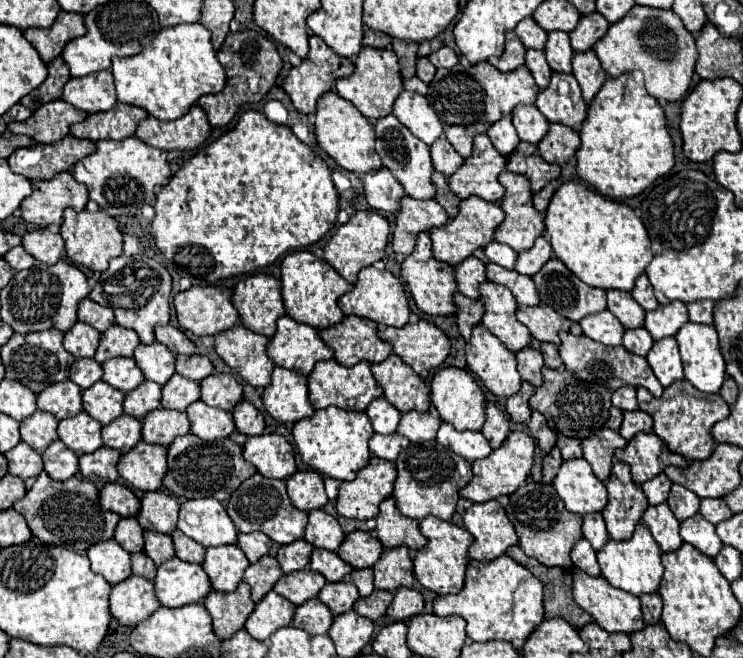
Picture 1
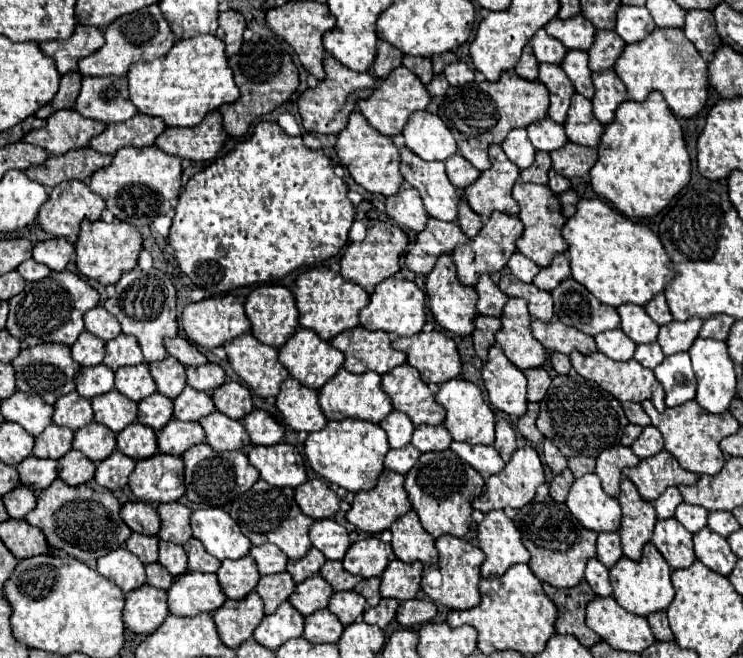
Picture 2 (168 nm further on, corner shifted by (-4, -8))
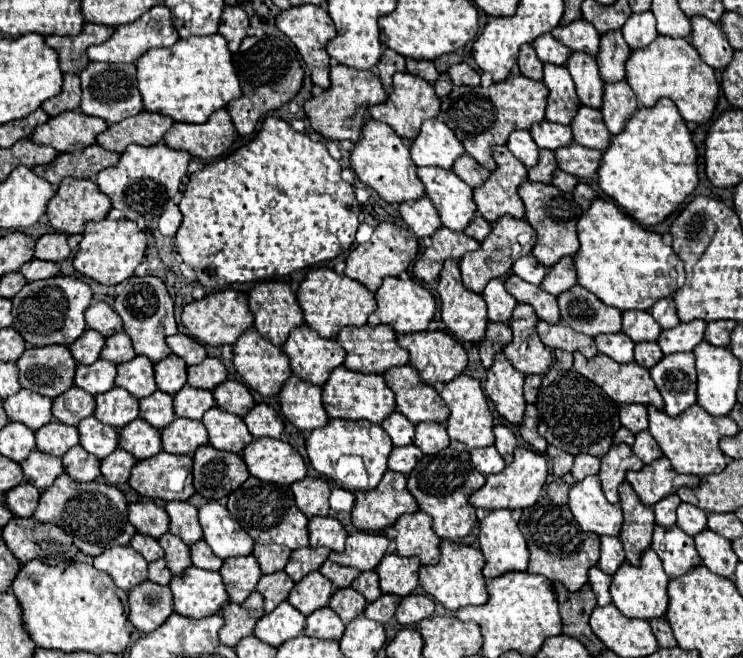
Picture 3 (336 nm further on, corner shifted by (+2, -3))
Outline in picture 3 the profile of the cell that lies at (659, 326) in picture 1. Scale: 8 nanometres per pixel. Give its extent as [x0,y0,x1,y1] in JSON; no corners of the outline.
[657,322,707,354]

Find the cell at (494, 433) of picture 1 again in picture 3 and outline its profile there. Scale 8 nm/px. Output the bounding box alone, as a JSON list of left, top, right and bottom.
[495,424,517,464]

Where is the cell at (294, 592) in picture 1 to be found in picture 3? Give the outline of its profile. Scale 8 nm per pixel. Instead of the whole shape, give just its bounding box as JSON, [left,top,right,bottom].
[287,572,335,616]

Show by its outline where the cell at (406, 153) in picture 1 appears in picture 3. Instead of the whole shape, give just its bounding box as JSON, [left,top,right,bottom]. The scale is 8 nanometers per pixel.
[417,168,477,232]

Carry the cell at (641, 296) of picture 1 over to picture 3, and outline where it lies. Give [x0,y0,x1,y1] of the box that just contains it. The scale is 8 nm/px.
[651,298,679,330]

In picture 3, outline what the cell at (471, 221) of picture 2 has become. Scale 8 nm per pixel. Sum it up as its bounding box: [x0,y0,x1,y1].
[465,216,493,242]

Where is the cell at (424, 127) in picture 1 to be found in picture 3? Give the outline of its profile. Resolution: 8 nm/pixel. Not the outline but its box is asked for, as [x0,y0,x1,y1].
[411,118,465,170]

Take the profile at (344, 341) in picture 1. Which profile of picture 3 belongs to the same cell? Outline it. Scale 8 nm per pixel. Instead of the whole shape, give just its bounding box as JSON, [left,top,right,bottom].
[337,324,409,374]

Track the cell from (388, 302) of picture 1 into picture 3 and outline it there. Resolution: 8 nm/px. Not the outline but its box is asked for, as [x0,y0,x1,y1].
[369,278,437,334]

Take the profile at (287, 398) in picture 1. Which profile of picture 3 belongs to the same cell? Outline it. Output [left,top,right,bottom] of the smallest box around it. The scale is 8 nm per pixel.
[279,374,329,430]

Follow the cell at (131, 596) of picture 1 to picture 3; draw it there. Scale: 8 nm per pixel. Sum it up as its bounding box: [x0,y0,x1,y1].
[129,582,173,632]

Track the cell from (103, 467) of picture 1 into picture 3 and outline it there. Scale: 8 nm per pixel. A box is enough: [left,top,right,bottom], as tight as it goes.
[101,448,137,484]

